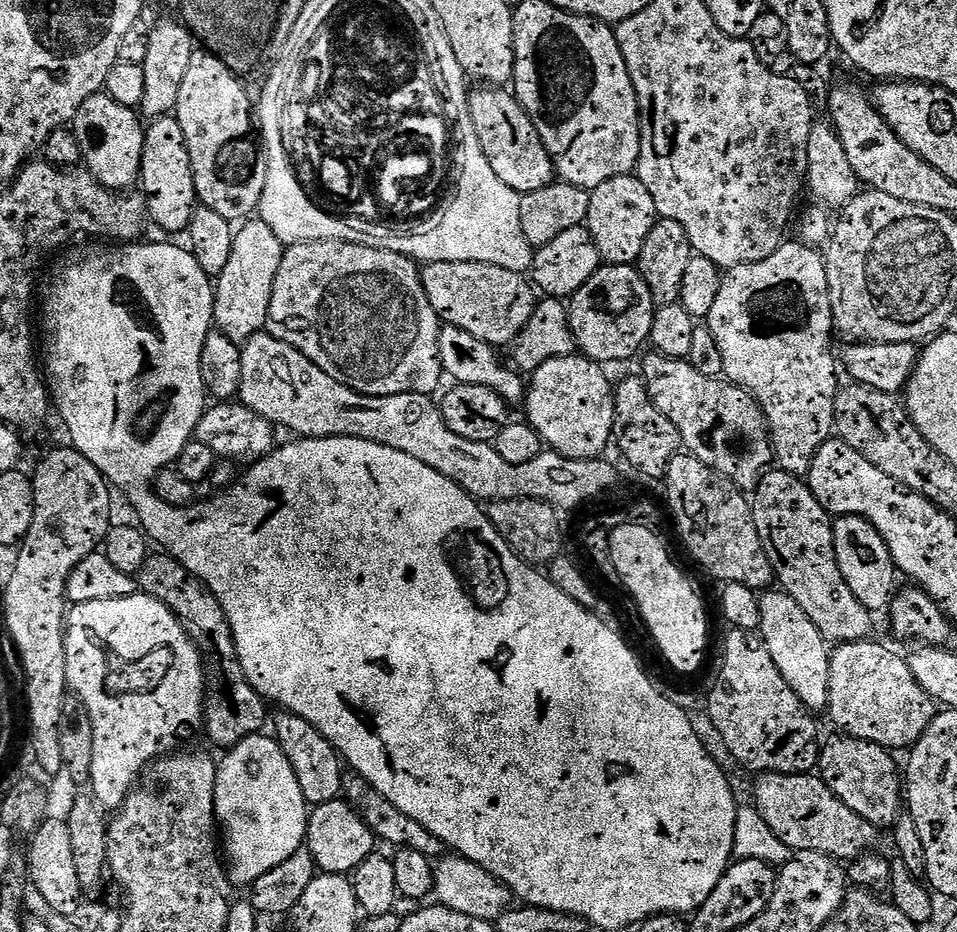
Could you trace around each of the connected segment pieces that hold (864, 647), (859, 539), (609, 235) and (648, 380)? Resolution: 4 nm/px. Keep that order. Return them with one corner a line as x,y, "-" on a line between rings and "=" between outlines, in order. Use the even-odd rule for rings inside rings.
868,638
853,640
850,644
839,645
831,653
828,666
827,715
832,715
832,720
840,727
837,729
841,733
866,742
874,742
889,750
911,749
936,716
938,705
924,693
918,682
914,682
914,674
910,674
907,659
903,655
895,656
890,649
883,648
880,644
871,644
870,641
=
841,516
833,523
832,533
838,570
842,570
842,578
846,578
854,598
870,610
887,609
894,596
892,583
898,580
898,573
890,550
876,527
860,516
=
635,175
615,176
591,189
586,227
601,261
635,265
640,259
642,242
657,219
656,203
=
651,355
644,360
644,386
656,409
676,427
687,455
698,458
736,488
755,489
774,460
768,424
755,398
727,379
715,380
699,372
687,359
671,360
669,356

